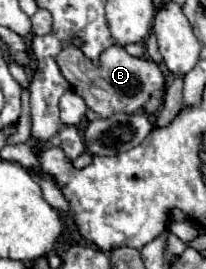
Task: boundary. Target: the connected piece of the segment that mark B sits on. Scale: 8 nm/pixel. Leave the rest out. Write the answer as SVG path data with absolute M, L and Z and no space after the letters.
M66 45L58 53L58 67L66 81L72 85L72 91L80 95L86 105L98 113L98 117L106 119L116 111L122 113L136 113L144 107L144 103L150 99L150 95L164 87L164 73L162 69L146 57L134 57L128 55L124 47L112 45L102 51L98 63L92 63L78 45Z

